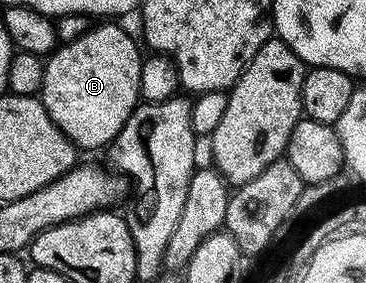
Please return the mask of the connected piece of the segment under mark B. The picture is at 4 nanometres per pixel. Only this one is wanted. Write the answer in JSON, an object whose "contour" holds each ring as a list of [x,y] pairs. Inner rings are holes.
{"contour":[[[94,23],[81,37],[62,43],[45,60],[40,102],[51,122],[81,150],[104,149],[112,144],[141,100],[139,74],[143,52],[117,24],[120,23]]]}

